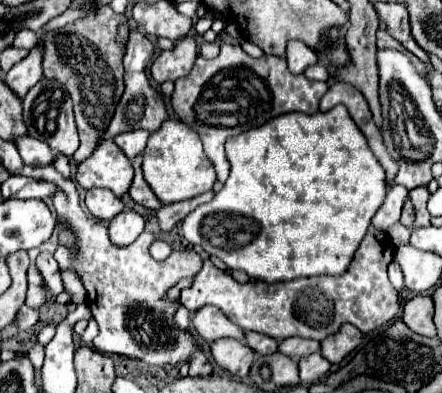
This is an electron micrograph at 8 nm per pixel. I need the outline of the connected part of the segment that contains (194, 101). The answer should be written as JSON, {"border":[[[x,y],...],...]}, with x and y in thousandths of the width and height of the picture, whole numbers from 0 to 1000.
{"border":[[[500,112],[491,148],[464,153],[459,142],[446,142],[432,183],[396,209],[387,254],[405,305],[455,346],[464,392],[491,433],[491,458],[509,463],[518,448],[518,407],[505,366],[518,346],[581,326],[649,285],[713,290],[722,280],[722,254],[740,229],[740,209],[713,209],[695,204],[686,188],[658,188],[645,148],[568,148],[541,112]]]}

